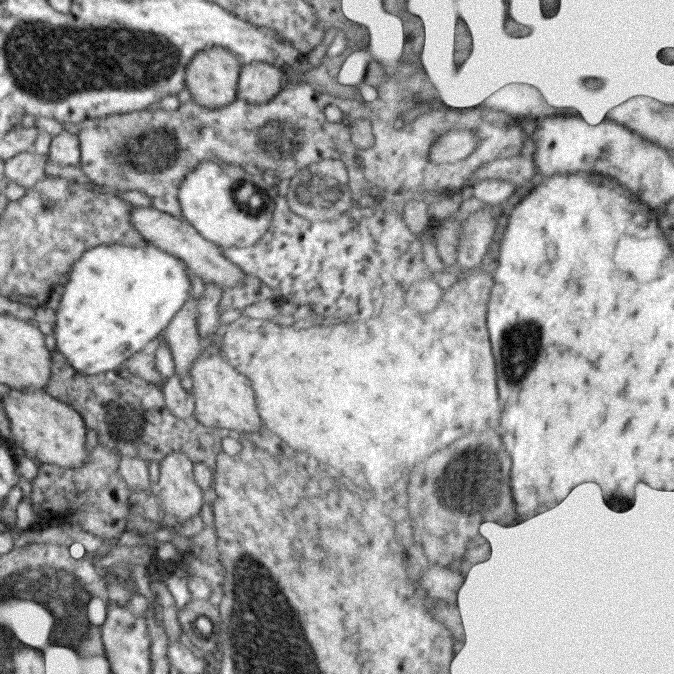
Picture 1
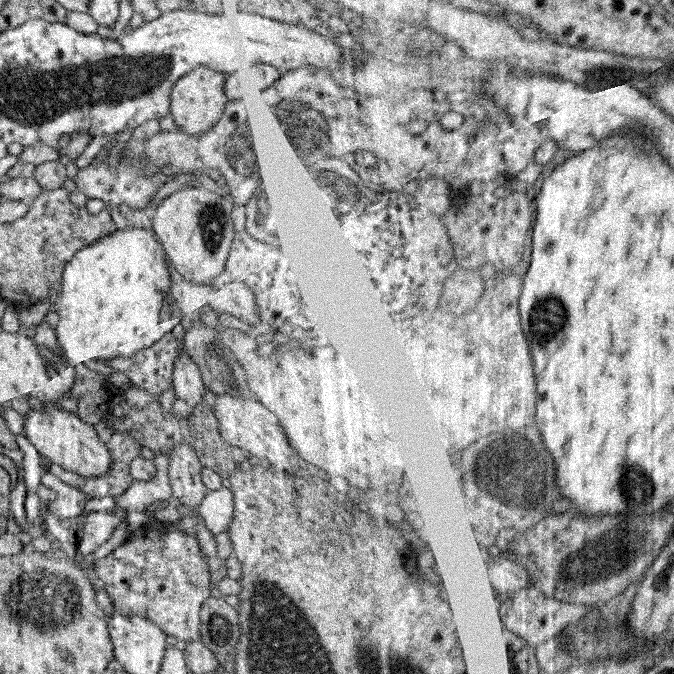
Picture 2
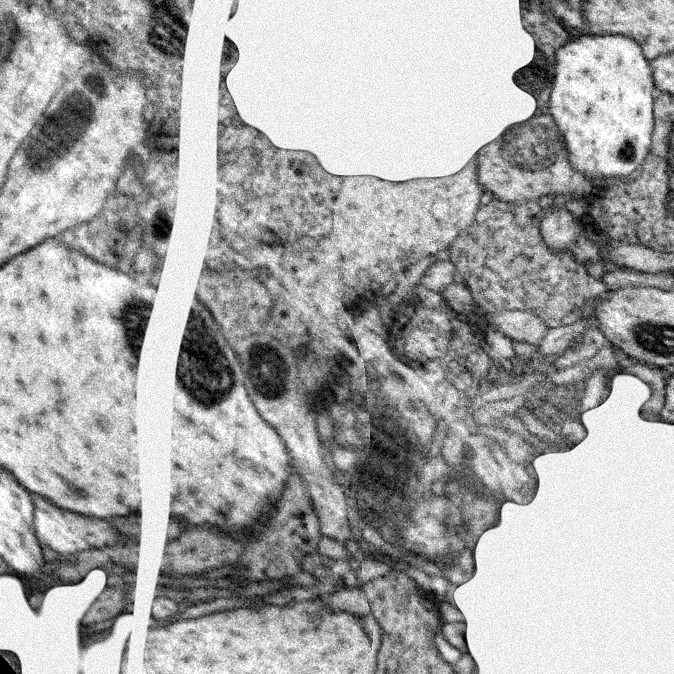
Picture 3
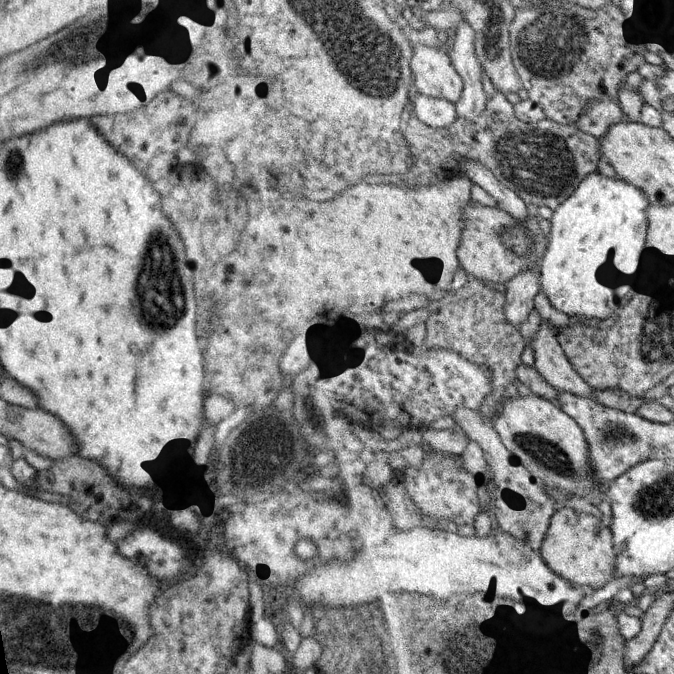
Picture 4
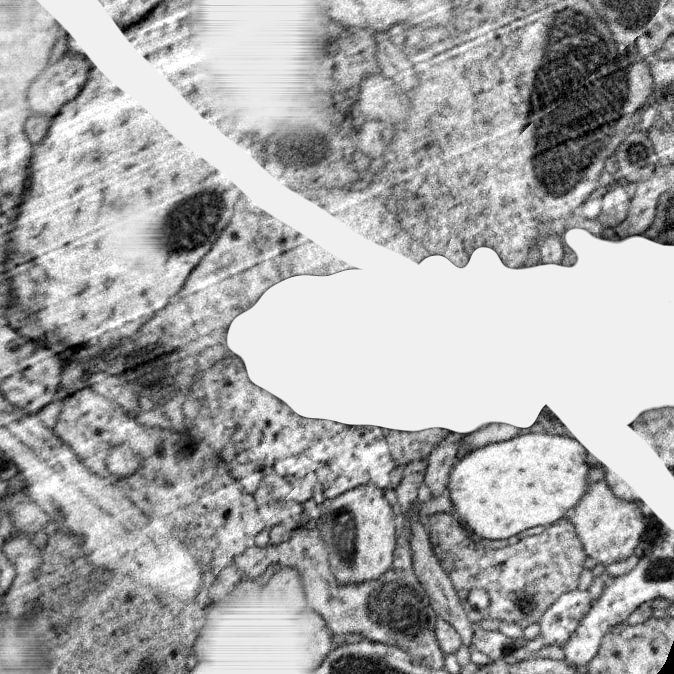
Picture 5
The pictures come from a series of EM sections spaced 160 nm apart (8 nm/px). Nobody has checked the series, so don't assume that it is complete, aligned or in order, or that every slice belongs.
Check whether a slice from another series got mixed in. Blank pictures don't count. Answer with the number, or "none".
none

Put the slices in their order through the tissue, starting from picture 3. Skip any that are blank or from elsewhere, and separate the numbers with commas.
3, 4, 5, 1, 2

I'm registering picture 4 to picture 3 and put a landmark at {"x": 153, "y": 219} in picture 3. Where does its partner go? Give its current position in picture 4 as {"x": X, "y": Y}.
{"x": 209, "y": 134}

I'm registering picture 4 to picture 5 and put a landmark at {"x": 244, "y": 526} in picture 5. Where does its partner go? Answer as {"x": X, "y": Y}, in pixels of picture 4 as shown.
{"x": 429, "y": 479}

